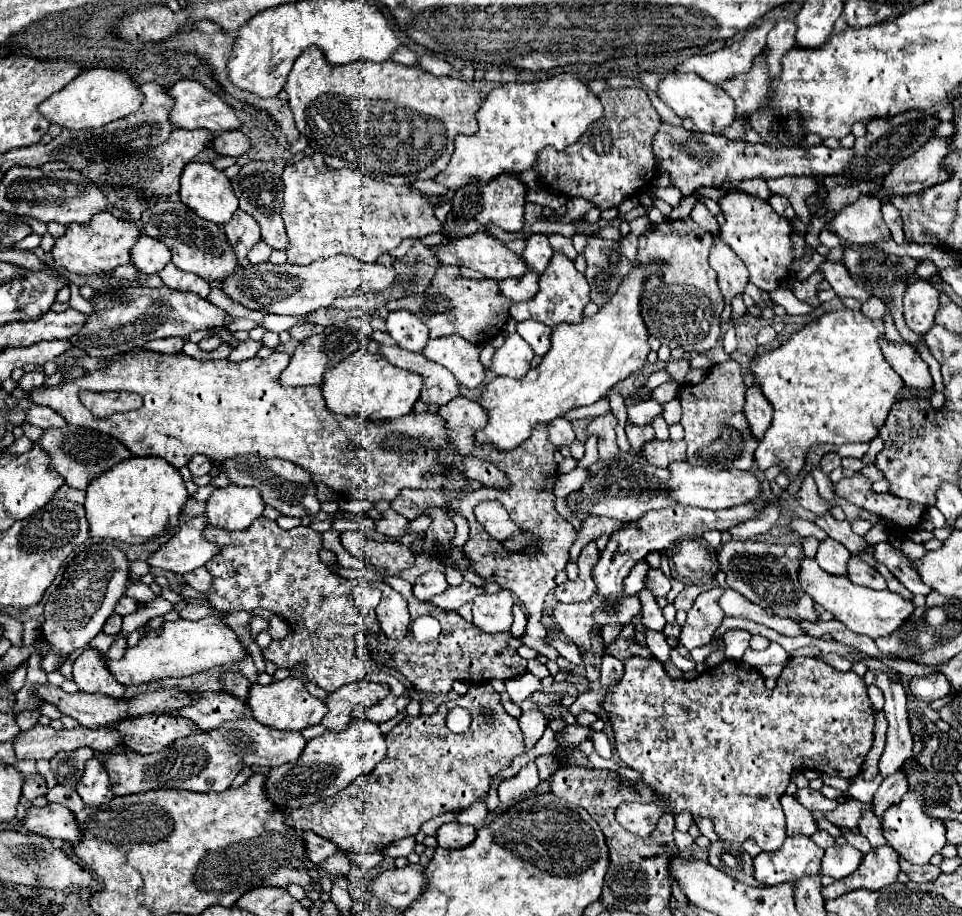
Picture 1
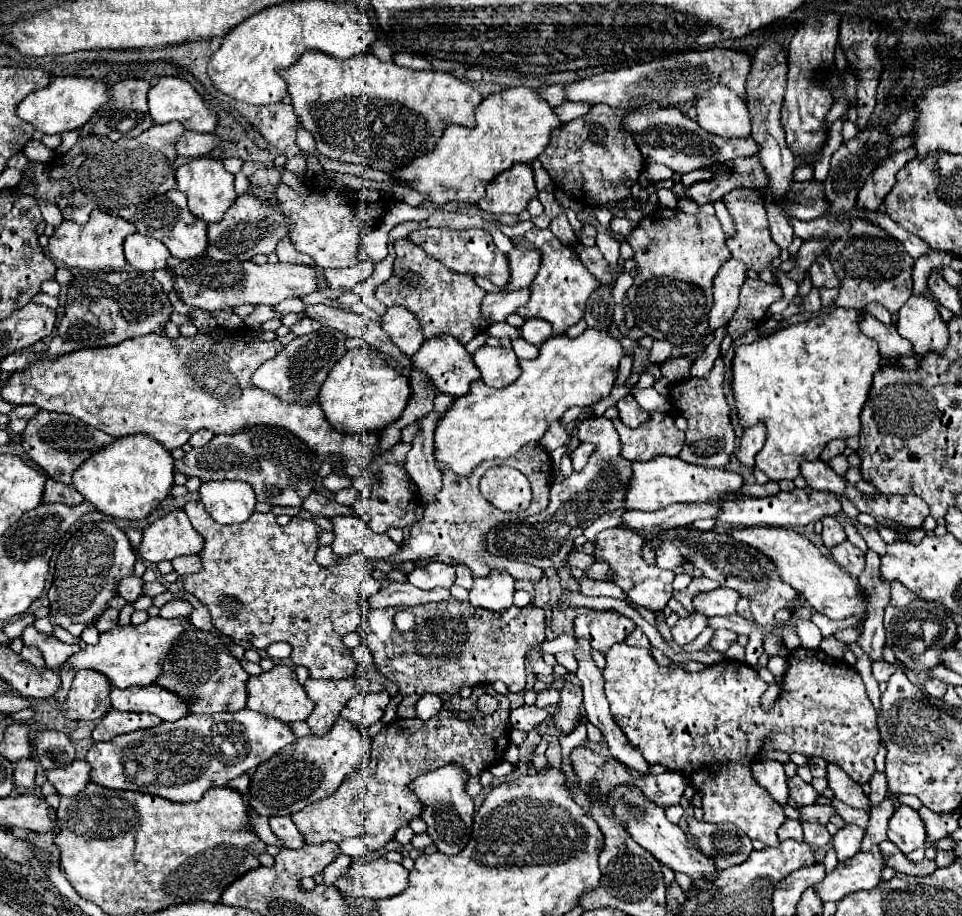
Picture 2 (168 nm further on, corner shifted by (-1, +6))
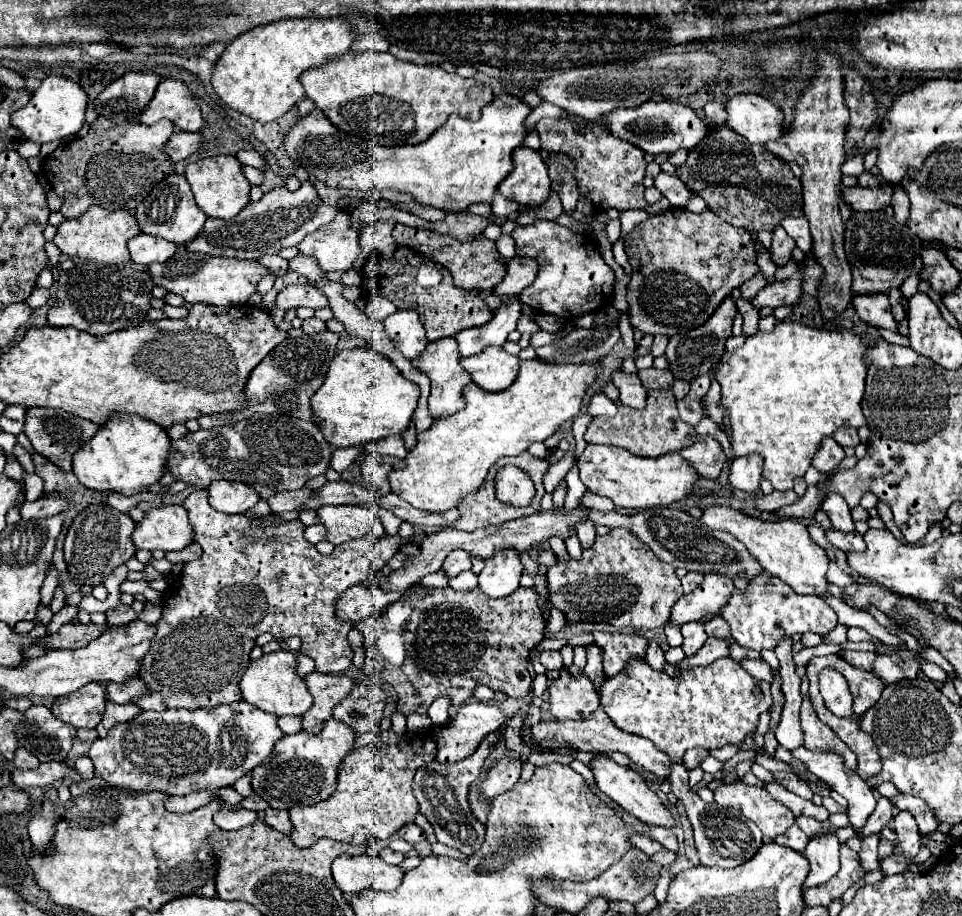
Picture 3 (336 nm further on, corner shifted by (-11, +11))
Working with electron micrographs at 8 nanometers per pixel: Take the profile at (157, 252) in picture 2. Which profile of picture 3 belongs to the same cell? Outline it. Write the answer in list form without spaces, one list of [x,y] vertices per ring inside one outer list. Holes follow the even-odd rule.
[[[138,234],[132,240],[128,240],[128,250],[130,250],[130,258],[134,264],[148,266],[154,262],[166,262],[168,258],[172,258],[176,252],[176,244],[160,236]]]

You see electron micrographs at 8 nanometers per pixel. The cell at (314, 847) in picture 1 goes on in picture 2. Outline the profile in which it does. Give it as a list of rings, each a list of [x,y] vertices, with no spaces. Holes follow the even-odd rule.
[[[288,815],[286,817],[270,817],[270,827],[290,849],[300,849],[306,845],[306,839],[300,835],[298,827],[292,823],[292,819]]]

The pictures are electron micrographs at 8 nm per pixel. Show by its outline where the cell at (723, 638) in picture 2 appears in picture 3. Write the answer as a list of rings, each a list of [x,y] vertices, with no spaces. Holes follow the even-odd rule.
[[[708,638],[706,644],[698,650],[698,654],[684,658],[682,662],[676,664],[676,672],[686,672],[690,668],[696,666],[708,666],[718,658],[728,656],[728,640],[720,640],[720,638]]]

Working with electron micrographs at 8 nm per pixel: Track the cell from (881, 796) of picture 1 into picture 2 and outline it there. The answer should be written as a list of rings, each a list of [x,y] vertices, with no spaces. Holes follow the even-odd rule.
[[[886,797],[880,805],[870,809],[870,821],[866,827],[864,841],[862,841],[864,851],[868,851],[876,843],[886,841],[886,827],[888,827],[888,821],[890,821],[894,809],[896,809],[896,803],[898,803],[896,797]]]

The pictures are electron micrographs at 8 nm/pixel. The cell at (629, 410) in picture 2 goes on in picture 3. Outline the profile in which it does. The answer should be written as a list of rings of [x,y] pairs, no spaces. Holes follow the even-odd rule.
[[[616,370],[612,374],[612,382],[620,390],[620,400],[626,406],[642,408],[642,404],[646,402],[646,388],[642,386],[642,382],[640,382],[640,378],[636,374],[628,374],[624,370]]]

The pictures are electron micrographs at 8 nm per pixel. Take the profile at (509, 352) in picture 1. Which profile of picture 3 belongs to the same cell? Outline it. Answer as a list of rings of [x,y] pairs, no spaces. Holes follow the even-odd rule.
[[[486,348],[484,352],[462,358],[462,368],[470,374],[472,382],[486,392],[506,390],[518,376],[518,356],[504,352],[504,348]]]

